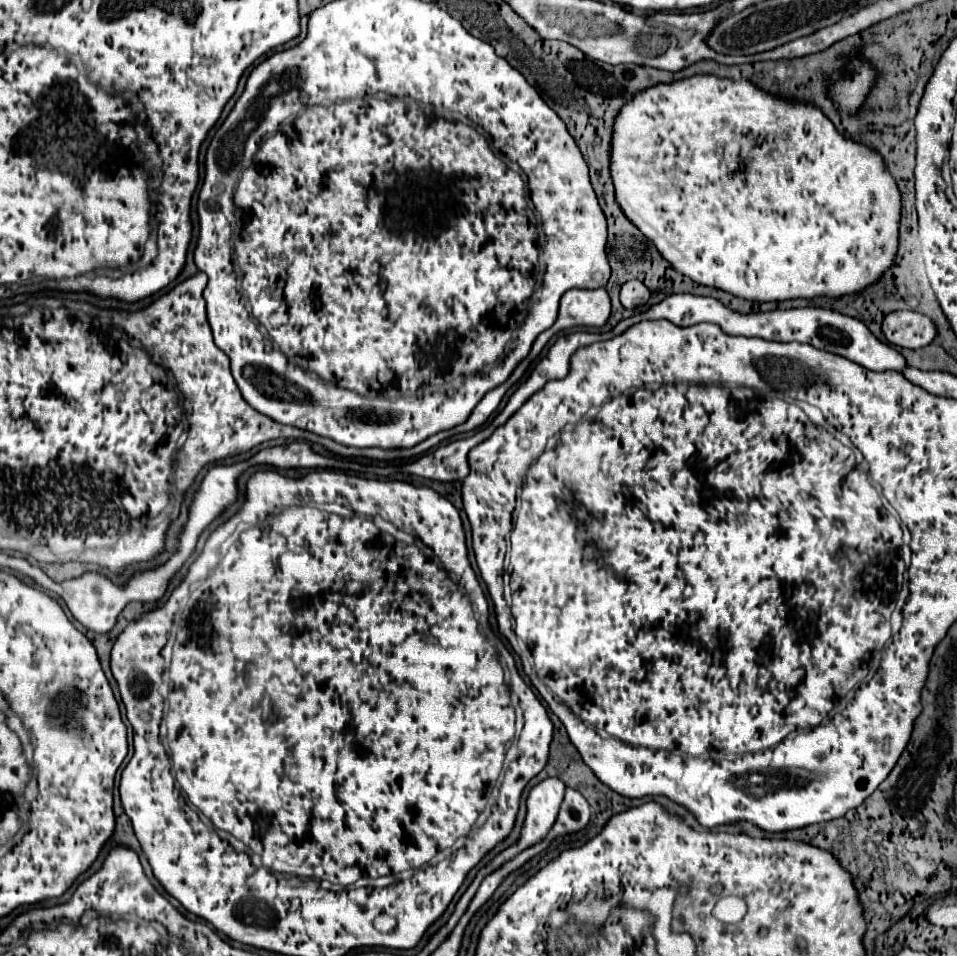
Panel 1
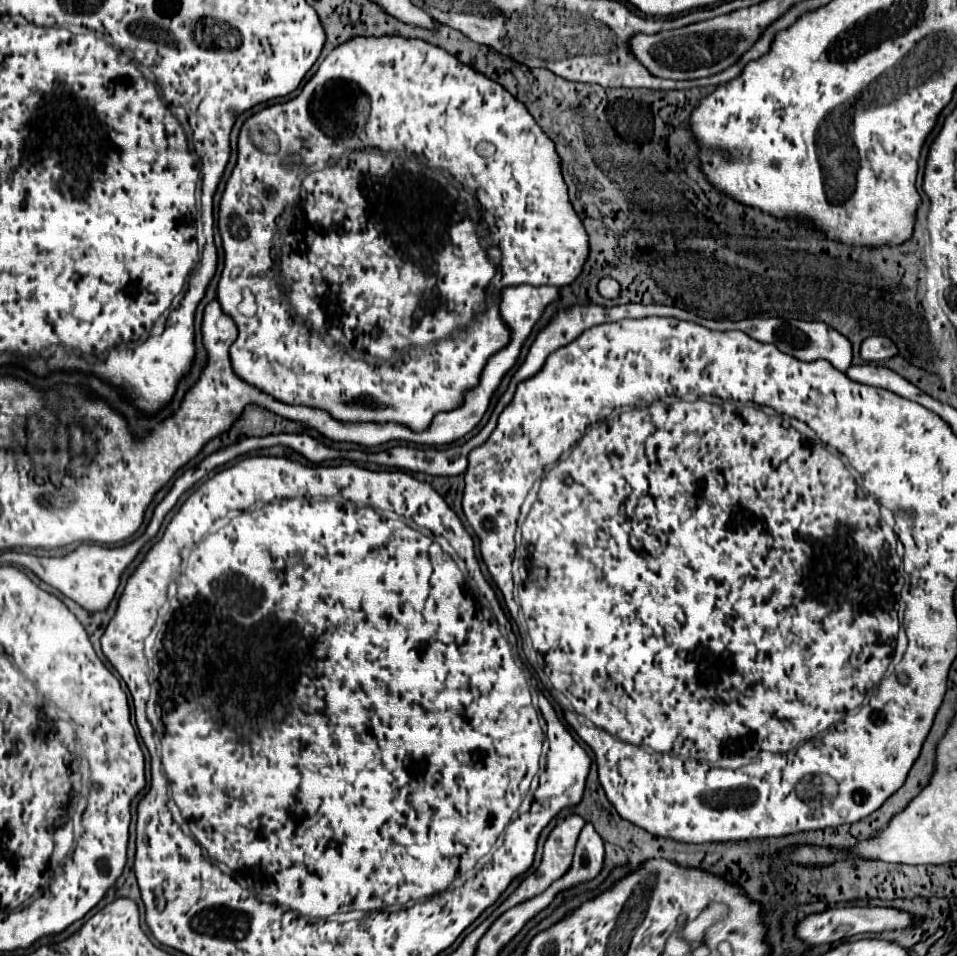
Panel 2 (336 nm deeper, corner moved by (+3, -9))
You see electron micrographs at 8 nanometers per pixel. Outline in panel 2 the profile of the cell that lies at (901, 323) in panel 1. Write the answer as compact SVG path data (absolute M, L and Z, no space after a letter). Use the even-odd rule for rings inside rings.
M871 336L871 338L867 338L867 340L861 342L859 354L867 362L879 362L879 360L887 360L887 358L895 356L897 348L885 336Z

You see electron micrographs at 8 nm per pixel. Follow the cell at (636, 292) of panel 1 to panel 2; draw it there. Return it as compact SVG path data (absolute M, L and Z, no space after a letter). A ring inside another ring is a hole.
M601 278L599 284L597 284L597 290L601 296L605 298L617 298L619 296L619 282L613 280L613 278Z

